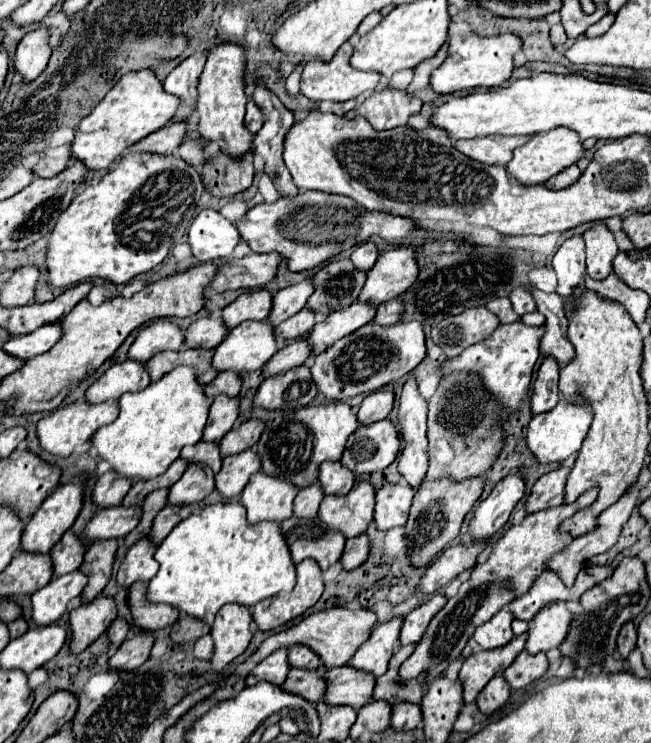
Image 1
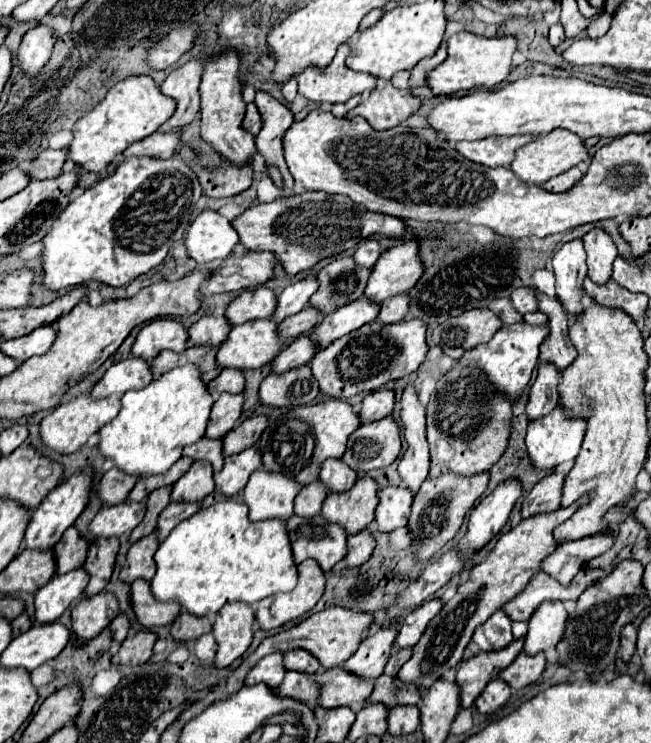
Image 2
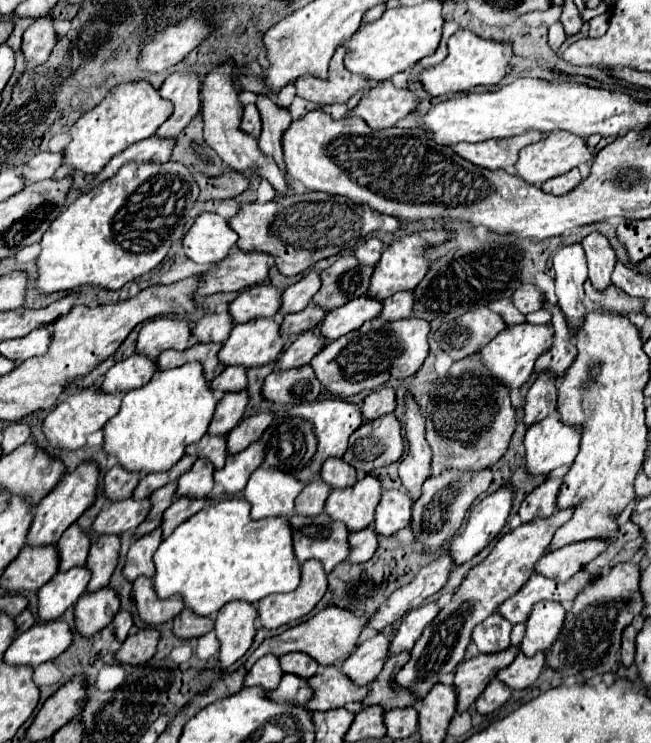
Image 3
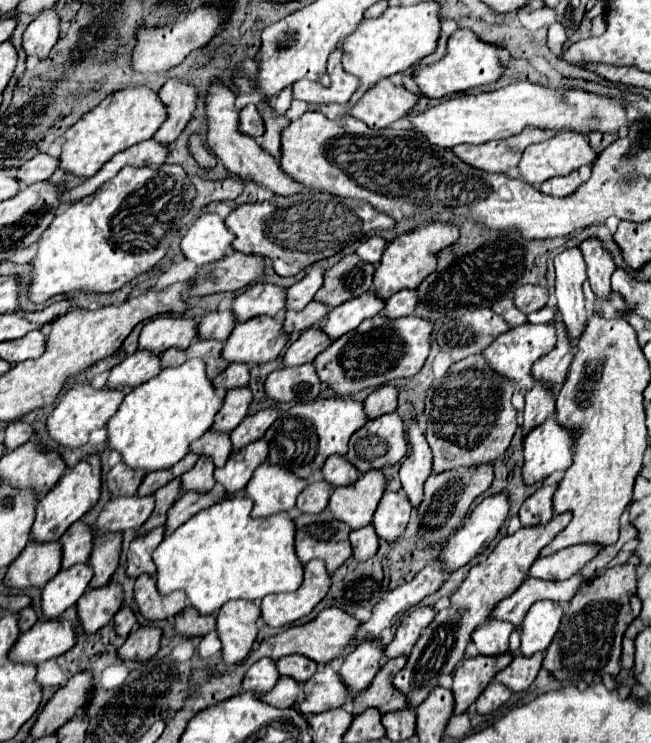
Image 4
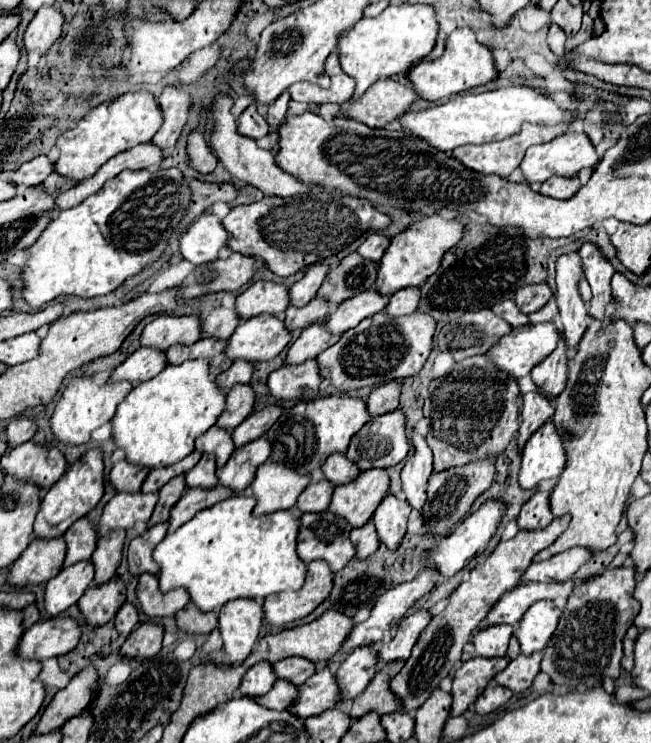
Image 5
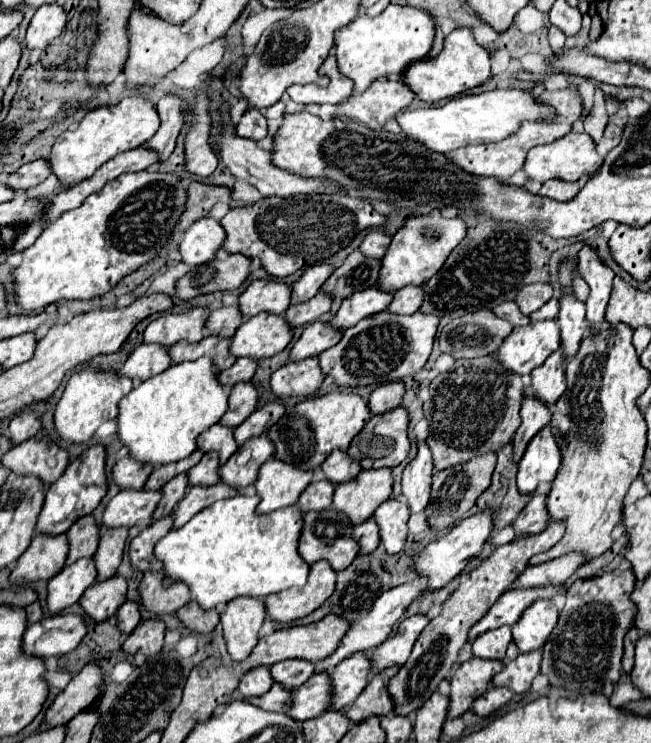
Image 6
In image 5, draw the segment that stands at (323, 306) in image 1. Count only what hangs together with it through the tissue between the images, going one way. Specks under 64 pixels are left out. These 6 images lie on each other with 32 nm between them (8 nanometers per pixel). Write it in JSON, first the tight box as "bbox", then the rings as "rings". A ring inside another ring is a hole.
{"bbox":[318,252,376,304],"rings":[[[352,252],[330,270],[322,288],[318,290],[318,296],[324,296],[332,304],[340,304],[354,294],[370,290],[376,282],[376,272],[376,262],[362,258],[358,252]]]}

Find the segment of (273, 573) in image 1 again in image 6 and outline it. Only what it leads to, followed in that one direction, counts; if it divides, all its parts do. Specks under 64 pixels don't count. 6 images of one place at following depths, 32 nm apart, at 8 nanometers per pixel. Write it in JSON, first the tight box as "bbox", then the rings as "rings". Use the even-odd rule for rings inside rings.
{"bbox":[156,494,310,608],"rings":[[[244,494],[218,500],[182,528],[170,530],[158,540],[156,558],[164,562],[168,578],[186,582],[202,608],[218,608],[238,596],[264,598],[306,584],[310,564],[298,554],[304,512],[294,504],[270,514],[258,514],[258,502],[260,496],[248,498]]]}

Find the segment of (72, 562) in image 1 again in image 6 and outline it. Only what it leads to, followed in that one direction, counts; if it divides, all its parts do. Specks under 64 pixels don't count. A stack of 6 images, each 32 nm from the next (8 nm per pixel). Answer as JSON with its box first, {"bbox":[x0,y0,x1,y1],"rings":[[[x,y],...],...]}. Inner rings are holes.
{"bbox":[66,516,100,564],"rings":[[[94,516],[80,518],[76,524],[72,524],[72,528],[66,534],[68,534],[68,542],[70,542],[70,554],[68,554],[66,564],[72,564],[80,558],[94,556],[94,552],[98,548],[98,540],[100,540],[100,528],[98,528]]]}

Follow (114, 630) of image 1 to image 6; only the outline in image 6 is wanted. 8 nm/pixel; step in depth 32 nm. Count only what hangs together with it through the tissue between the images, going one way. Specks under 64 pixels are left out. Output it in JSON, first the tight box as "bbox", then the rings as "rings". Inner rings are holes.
{"bbox":[118,602,140,636],"rings":[[[126,602],[120,610],[118,610],[118,628],[128,636],[140,622],[140,606],[136,602]]]}

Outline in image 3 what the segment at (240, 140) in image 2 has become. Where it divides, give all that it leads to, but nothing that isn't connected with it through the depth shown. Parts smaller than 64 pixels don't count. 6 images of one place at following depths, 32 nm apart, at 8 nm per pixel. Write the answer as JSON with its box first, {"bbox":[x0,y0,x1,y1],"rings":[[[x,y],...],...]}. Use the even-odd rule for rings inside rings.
{"bbox":[202,64,292,194],"rings":[[[222,64],[218,68],[214,68],[206,80],[204,80],[204,88],[202,88],[202,114],[204,114],[204,140],[206,144],[222,158],[222,162],[234,170],[234,172],[242,172],[242,174],[258,174],[258,178],[270,182],[270,186],[280,192],[286,194],[292,190],[292,186],[288,184],[286,176],[282,174],[282,170],[276,166],[276,162],[272,158],[268,158],[266,154],[260,152],[256,138],[248,136],[246,132],[240,132],[240,120],[242,120],[242,106],[238,104],[238,90],[234,84],[232,74],[234,72],[234,64]]]}

